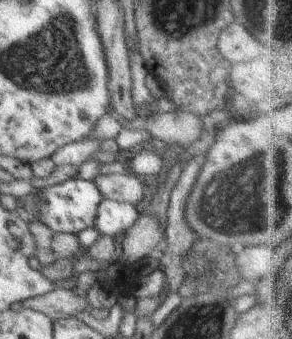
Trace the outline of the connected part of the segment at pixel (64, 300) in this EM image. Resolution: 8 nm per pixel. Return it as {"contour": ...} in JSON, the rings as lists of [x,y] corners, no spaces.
{"contour":[[[72,289],[62,292],[48,292],[43,296],[28,298],[23,302],[24,308],[43,313],[51,319],[59,317],[76,317],[77,311],[90,311],[87,299],[79,297]]]}

